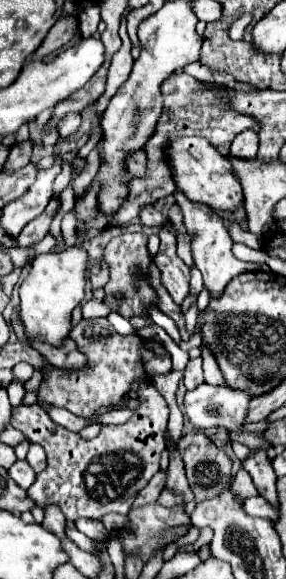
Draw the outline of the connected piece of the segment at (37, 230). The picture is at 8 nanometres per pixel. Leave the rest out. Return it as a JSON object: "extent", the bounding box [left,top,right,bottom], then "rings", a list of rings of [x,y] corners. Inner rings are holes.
{"extent":[18,207,58,247],"rings":[[[58,207],[54,209],[54,211],[50,211],[50,209],[46,209],[42,215],[38,215],[38,219],[34,219],[34,221],[30,221],[24,229],[22,229],[22,233],[18,235],[18,245],[20,247],[28,247],[28,245],[34,245],[34,243],[38,243],[38,241],[42,241],[48,233],[50,233],[50,223],[52,223],[52,215],[58,211]]]}

